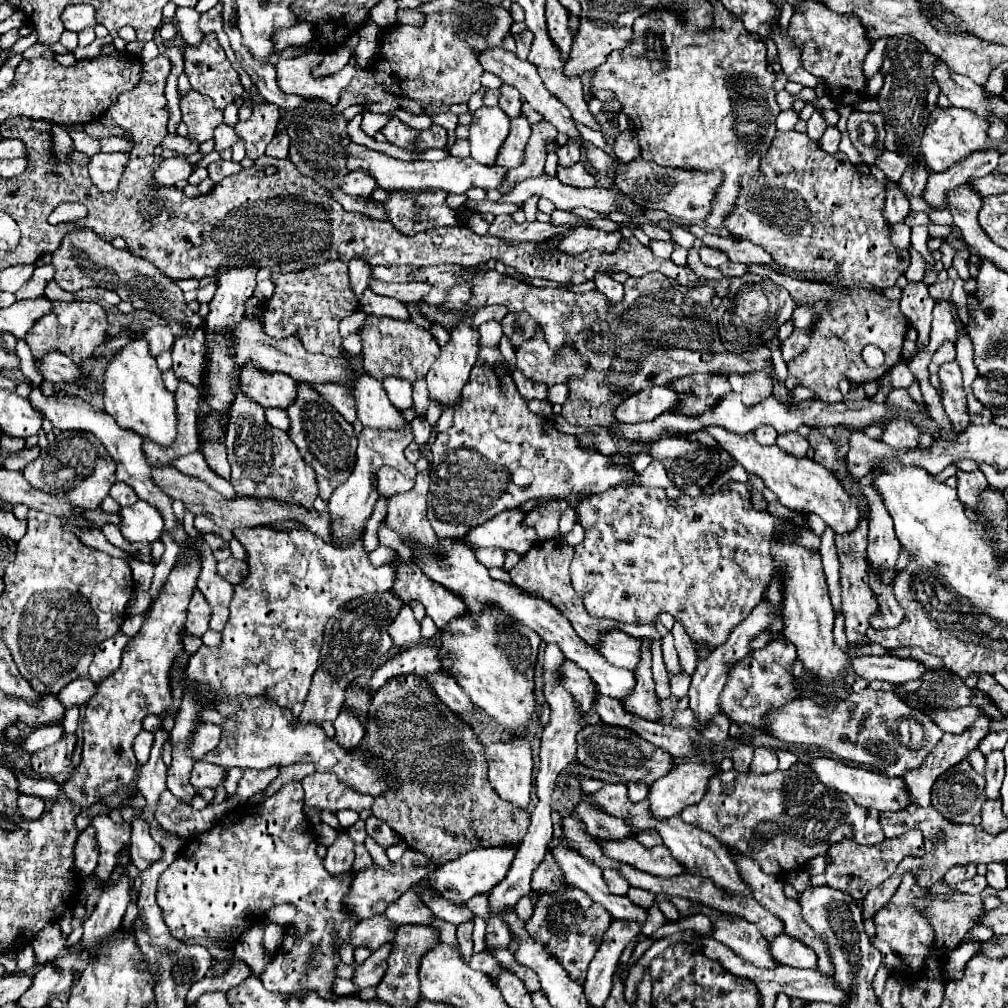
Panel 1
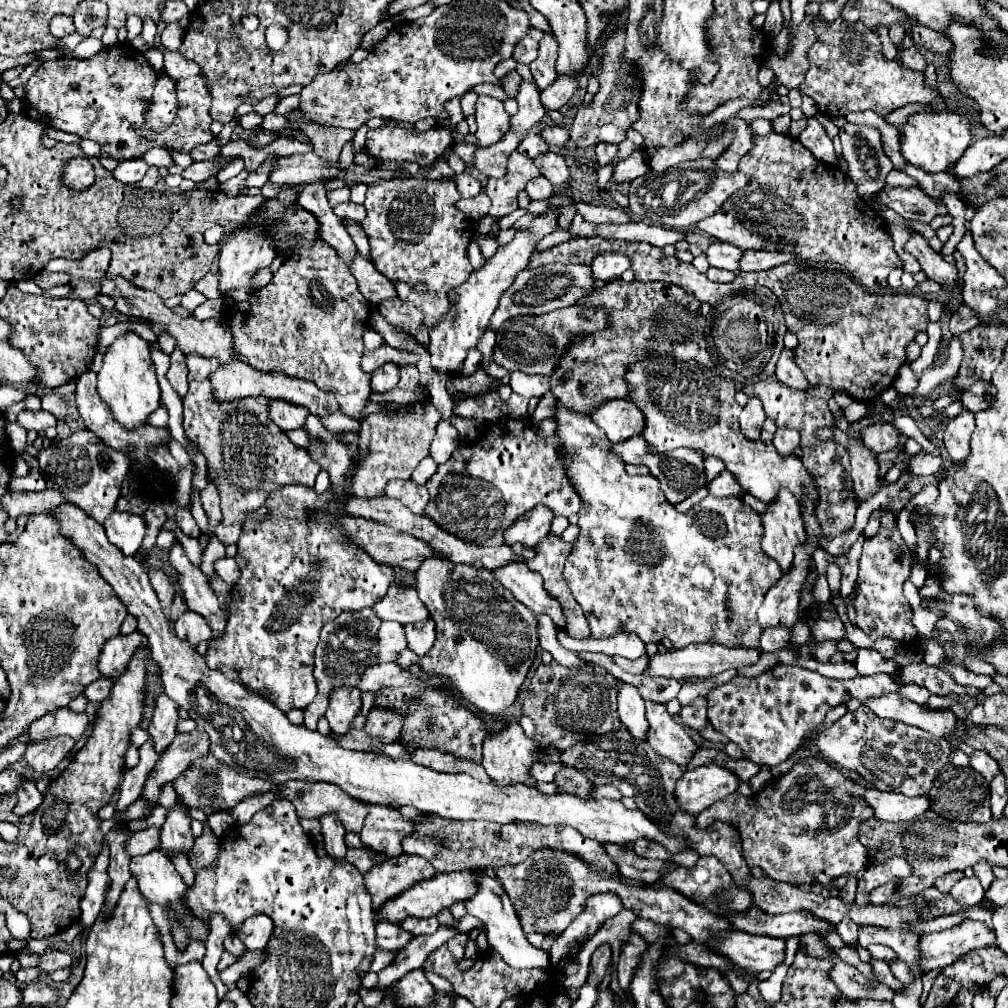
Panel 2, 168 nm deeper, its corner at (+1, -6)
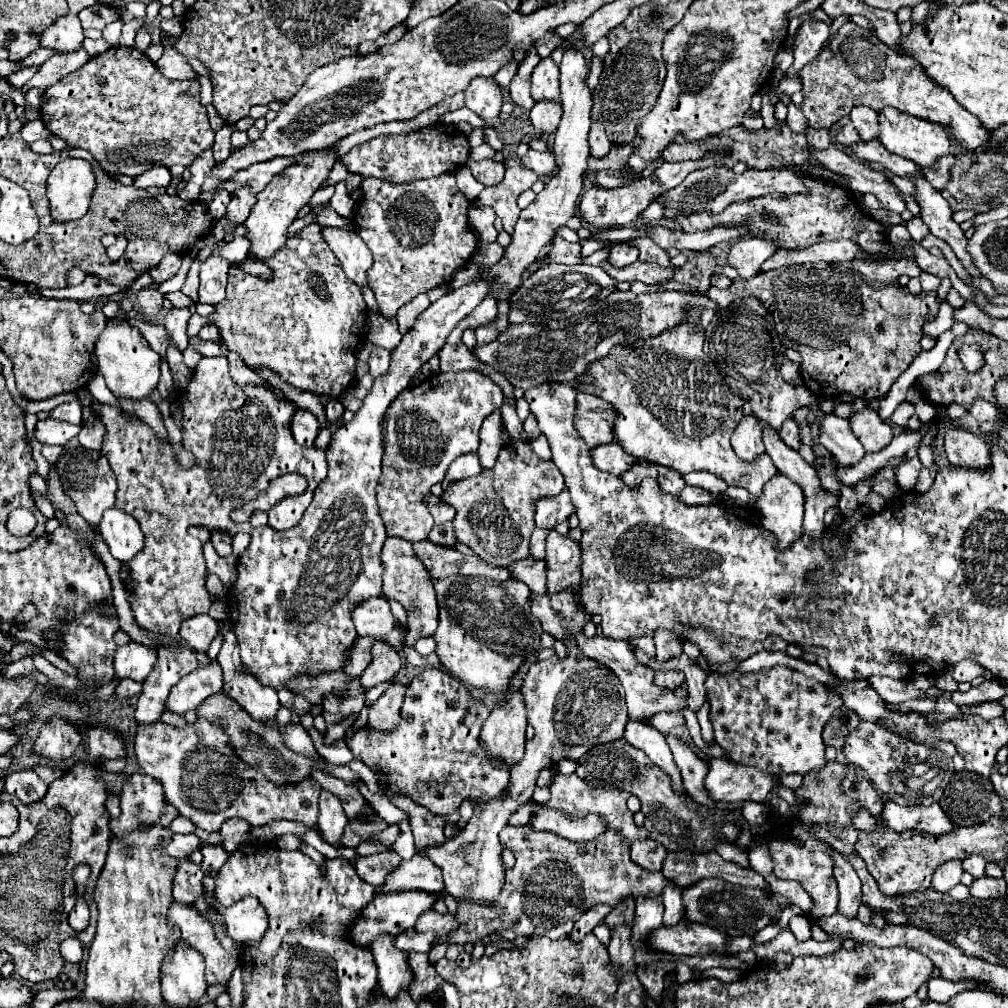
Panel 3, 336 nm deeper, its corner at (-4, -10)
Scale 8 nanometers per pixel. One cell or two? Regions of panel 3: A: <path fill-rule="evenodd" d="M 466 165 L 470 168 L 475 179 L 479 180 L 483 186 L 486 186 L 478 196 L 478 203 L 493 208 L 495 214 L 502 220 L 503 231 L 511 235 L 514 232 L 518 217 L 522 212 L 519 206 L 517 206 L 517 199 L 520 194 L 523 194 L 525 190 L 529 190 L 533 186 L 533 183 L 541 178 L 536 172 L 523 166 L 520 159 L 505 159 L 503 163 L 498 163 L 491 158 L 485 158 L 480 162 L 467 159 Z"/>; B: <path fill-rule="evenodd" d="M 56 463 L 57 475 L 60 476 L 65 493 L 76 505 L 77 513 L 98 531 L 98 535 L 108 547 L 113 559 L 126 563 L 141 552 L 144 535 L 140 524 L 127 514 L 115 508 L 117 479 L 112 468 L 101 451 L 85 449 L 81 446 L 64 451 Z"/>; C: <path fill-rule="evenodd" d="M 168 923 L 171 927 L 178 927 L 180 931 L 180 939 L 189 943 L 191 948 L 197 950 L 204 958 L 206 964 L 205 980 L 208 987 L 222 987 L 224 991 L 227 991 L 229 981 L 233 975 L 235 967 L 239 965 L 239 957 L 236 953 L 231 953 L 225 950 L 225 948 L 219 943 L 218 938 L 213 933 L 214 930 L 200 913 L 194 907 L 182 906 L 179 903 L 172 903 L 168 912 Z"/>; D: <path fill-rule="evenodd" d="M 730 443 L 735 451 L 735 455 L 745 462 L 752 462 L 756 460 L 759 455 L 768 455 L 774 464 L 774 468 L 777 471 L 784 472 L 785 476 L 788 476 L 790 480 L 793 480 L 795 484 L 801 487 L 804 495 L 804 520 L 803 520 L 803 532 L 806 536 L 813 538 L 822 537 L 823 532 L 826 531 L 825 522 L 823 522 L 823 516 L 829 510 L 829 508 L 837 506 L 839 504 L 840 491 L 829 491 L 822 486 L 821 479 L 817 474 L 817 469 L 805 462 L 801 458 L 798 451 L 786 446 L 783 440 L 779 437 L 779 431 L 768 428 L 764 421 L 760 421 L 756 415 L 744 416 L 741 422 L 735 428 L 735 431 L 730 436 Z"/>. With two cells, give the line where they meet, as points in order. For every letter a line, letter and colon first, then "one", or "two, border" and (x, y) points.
A: two, border (503, 162), (504, 174), (500, 181), (486, 187)
B: two, border (114, 507), (110, 507), (103, 513), (100, 522), (95, 528)
C: one
D: two, border (760, 421), (761, 443), (765, 453)

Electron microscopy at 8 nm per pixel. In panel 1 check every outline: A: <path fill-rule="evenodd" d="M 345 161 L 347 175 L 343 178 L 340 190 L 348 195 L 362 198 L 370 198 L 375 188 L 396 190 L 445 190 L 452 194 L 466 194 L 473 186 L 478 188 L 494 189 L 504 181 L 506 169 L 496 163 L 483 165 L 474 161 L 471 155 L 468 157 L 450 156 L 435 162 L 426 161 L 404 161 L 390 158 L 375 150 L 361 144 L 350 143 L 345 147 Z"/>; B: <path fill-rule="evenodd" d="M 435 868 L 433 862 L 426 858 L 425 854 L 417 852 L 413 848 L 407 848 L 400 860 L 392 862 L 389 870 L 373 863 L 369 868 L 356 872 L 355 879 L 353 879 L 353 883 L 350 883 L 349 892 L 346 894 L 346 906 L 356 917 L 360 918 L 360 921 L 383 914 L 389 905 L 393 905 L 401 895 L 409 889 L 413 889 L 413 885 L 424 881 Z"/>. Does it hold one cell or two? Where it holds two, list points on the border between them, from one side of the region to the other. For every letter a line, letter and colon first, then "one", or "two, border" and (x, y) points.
A: two, border (348, 173), (353, 170), (362, 169), (375, 180), (378, 186)
B: one

